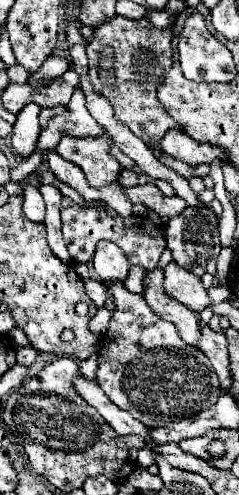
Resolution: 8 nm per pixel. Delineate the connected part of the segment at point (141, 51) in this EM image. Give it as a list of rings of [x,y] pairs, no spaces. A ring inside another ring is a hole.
[[[114,16],[112,20],[108,20],[106,24],[102,24],[100,28],[94,30],[94,40],[88,44],[88,60],[90,60],[90,80],[96,92],[104,94],[112,108],[114,114],[120,122],[124,122],[130,130],[134,130],[134,134],[138,138],[142,138],[146,144],[158,144],[160,138],[172,130],[172,128],[180,128],[166,110],[162,110],[162,104],[156,98],[156,86],[158,80],[164,76],[164,72],[172,66],[172,32],[170,30],[162,30],[152,26],[152,22],[148,18],[140,18],[140,20],[130,20],[124,16]],[[102,46],[110,46],[114,50],[114,86],[106,86],[102,84],[102,80],[98,78],[100,74],[100,62],[98,58],[102,56]]]

